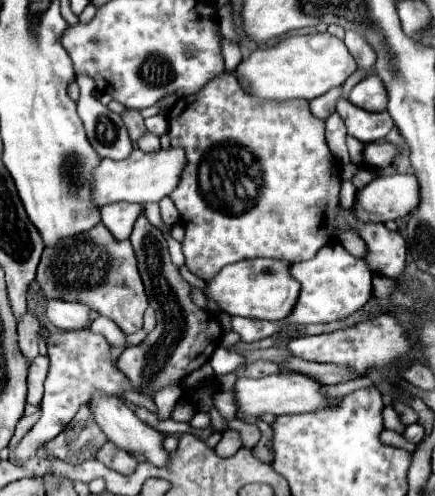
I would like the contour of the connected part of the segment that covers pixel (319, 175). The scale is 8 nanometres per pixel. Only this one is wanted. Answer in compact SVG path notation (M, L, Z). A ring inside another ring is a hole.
M221 73L221 77L209 81L205 89L177 101L177 105L173 105L167 113L167 121L171 145L181 147L187 157L181 181L177 189L169 193L169 199L181 213L185 227L185 265L199 279L209 281L223 265L243 259L265 257L289 263L307 261L309 257L315 257L325 243L337 237L339 229L335 217L339 213L345 215L347 223L357 229L367 243L369 255L365 261L371 271L393 279L403 275L407 245L401 233L389 231L381 223L361 223L351 211L343 211L339 207L339 163L325 143L325 123L313 117L309 101L261 101L245 95L235 75Z

